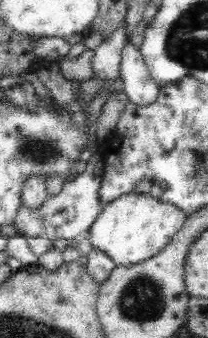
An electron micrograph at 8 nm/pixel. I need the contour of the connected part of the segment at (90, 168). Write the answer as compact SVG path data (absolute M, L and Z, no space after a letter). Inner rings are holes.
M101 150L97 151L85 165L81 166L77 176L63 185L61 193L56 197L47 197L44 207L38 211L29 209L22 204L16 215L16 228L18 234L30 237L44 237L48 240L65 239L74 240L77 236L86 235L102 210L100 202L100 186L102 182L103 156Z

